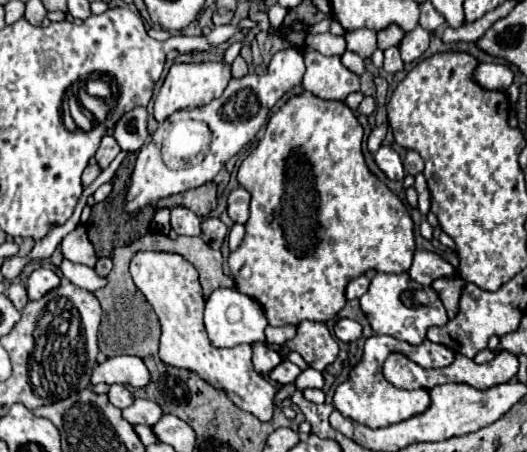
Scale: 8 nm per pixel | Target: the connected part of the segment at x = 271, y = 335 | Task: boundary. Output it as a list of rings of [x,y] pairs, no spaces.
[[[296,325],[292,327],[266,327],[266,341],[268,343],[284,343],[296,335]]]

